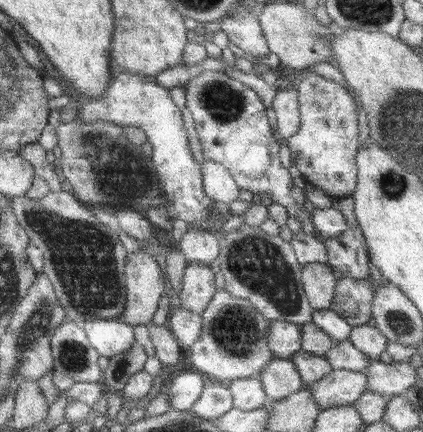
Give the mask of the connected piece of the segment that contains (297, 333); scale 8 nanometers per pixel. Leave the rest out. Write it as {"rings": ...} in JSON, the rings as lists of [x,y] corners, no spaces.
{"rings":[[[272,320],[270,346],[276,357],[291,359],[302,348],[302,326],[285,320]]]}

